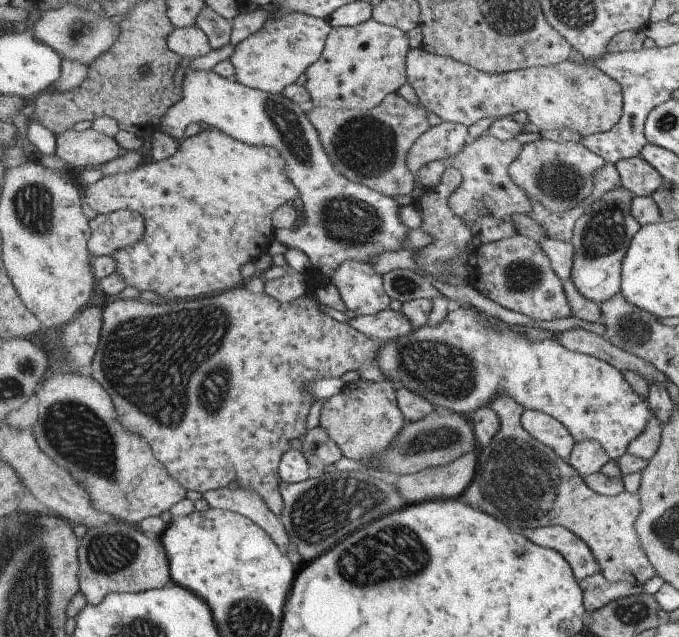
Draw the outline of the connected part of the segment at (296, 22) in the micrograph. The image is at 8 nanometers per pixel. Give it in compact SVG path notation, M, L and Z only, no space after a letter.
M285 14L281 18L267 20L262 29L236 46L229 59L235 66L234 79L246 87L270 94L284 94L287 88L296 84L301 74L306 74L321 58L332 30L328 19L307 14Z

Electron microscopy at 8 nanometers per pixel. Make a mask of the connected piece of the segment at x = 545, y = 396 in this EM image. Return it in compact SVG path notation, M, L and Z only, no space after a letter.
M467 305L449 307L443 322L415 329L408 336L381 346L377 362L387 374L387 381L394 382L396 386L407 386L427 398L437 409L447 409L466 417L481 406L490 406L497 394L513 396L513 400L517 400L525 411L545 412L560 421L576 442L597 440L614 460L628 453L633 440L639 438L649 426L649 418L655 419L655 412L649 408L647 398L642 399L635 394L625 376L609 362L568 350L551 338L535 342L516 327L494 321L483 311Z

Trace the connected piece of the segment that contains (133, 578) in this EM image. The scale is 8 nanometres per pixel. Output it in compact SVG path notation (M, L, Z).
M126 522L93 527L81 539L79 548L81 562L80 592L88 603L99 604L109 592L139 593L161 589L172 582L168 552L159 537L143 533Z

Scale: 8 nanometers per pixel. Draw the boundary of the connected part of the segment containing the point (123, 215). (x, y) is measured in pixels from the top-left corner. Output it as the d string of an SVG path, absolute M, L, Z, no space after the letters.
M119 210L97 215L90 221L92 238L89 250L92 257L111 255L121 248L133 246L145 236L143 216L131 210Z

